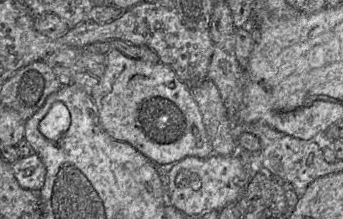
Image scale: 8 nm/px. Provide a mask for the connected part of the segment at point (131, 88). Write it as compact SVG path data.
M111 49L106 57L106 70L93 88L91 98L97 106L101 126L113 139L130 144L163 171L186 157L207 158L214 153L191 89L170 66L129 58L117 49Z

